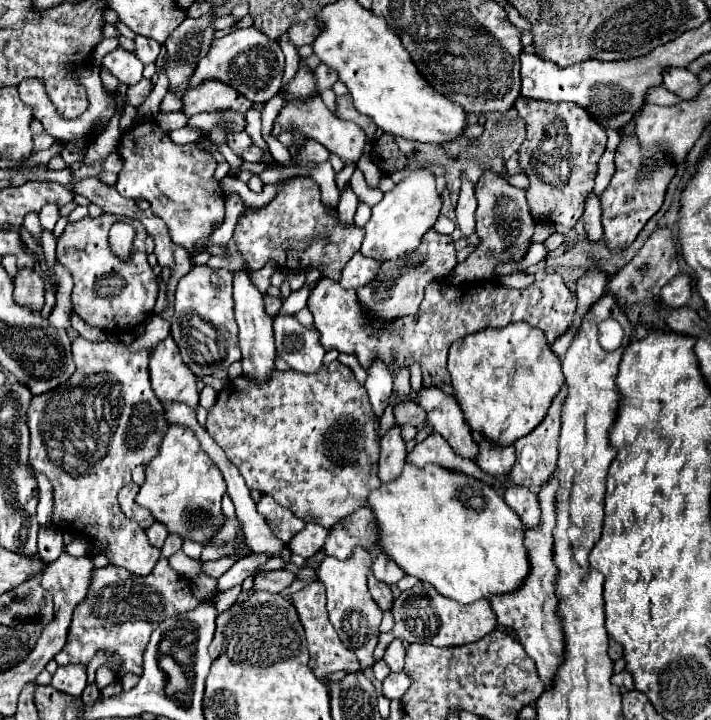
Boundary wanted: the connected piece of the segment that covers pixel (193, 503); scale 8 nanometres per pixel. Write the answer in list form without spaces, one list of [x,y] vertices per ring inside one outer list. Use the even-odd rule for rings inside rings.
[[[170,426],[160,452],[146,464],[146,482],[140,486],[136,504],[146,508],[156,522],[164,524],[170,534],[180,534],[184,540],[194,540],[202,546],[210,546],[226,522],[220,510],[226,482],[214,466],[214,462],[200,450],[196,436],[182,426]],[[206,522],[210,522],[206,528]]]

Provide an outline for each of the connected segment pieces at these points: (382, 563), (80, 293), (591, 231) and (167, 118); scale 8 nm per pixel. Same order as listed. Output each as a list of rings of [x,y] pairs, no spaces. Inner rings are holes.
[[[382,554],[376,556],[376,560],[372,564],[372,572],[374,572],[374,578],[376,580],[380,580],[380,582],[384,582],[388,586],[396,584],[404,576],[404,572],[398,570],[396,564],[388,556],[382,556]]]
[[[110,214],[100,218],[86,216],[78,222],[70,222],[58,238],[56,260],[64,268],[68,268],[74,278],[74,288],[70,294],[74,312],[86,324],[96,326],[100,330],[108,330],[108,334],[120,336],[124,332],[140,328],[142,322],[152,314],[158,296],[158,282],[146,260],[144,240],[148,232],[142,226],[142,222],[132,218],[132,228],[136,230],[136,238],[132,244],[132,254],[124,262],[110,250],[110,242],[108,242],[110,226],[112,226]]]
[[[594,194],[588,196],[586,202],[586,212],[584,212],[584,228],[588,232],[588,238],[598,242],[602,238],[602,224],[600,224],[600,216],[602,216],[602,208],[600,208],[600,200],[594,198]]]
[[[160,112],[160,114],[156,116],[156,122],[158,122],[160,128],[166,130],[166,132],[186,126],[186,120],[188,120],[188,118],[182,116],[182,112]]]

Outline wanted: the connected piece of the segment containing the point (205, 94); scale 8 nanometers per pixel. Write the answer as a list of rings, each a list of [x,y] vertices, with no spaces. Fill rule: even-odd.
[[[218,82],[200,84],[182,96],[182,112],[188,118],[198,112],[212,112],[214,108],[238,108],[240,112],[246,112],[250,106],[256,104],[250,104],[250,100],[234,92],[234,88],[226,88],[226,84]]]

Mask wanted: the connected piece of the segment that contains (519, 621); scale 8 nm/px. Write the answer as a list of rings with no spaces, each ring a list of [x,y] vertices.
[[[554,470],[550,474],[550,480],[546,486],[540,488],[538,492],[538,502],[540,502],[540,524],[536,528],[526,528],[524,530],[524,548],[528,552],[528,562],[530,562],[530,572],[524,578],[522,586],[516,588],[514,592],[498,594],[490,598],[492,610],[498,618],[498,626],[506,626],[516,632],[520,644],[524,646],[526,654],[536,662],[536,670],[540,680],[544,682],[544,688],[550,688],[554,684],[556,672],[560,664],[564,662],[564,628],[562,628],[562,618],[558,614],[558,596],[556,596],[556,578],[558,578],[558,568],[554,564],[554,526],[556,526],[556,492],[558,492],[558,472]]]

